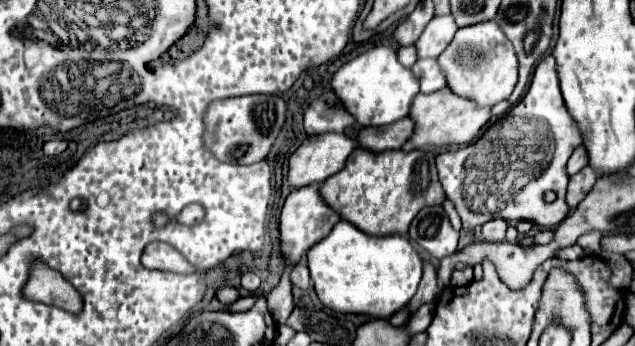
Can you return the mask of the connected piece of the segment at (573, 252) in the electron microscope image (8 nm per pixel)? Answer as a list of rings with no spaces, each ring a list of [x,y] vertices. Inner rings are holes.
[[[572,244],[572,246],[566,246],[566,248],[560,248],[556,252],[558,258],[564,258],[564,260],[576,260],[576,258],[582,258],[584,256],[584,250],[578,246],[578,244]]]

